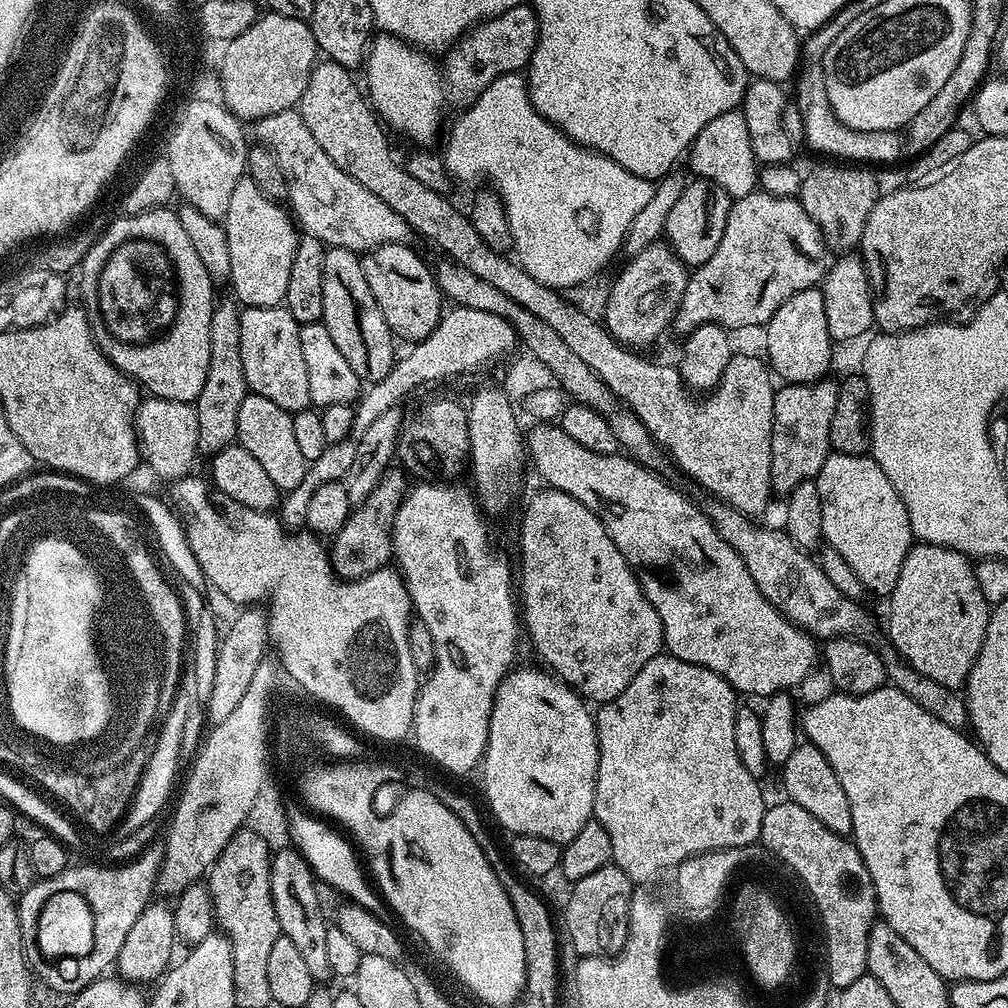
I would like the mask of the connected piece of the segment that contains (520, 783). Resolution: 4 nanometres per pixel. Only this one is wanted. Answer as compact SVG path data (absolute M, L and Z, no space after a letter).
M543 667L518 668L509 671L494 698L488 723L488 744L482 761L484 796L497 822L509 828L509 833L550 838L550 842L563 846L594 816L592 807L598 774L594 712L579 692L551 671Z

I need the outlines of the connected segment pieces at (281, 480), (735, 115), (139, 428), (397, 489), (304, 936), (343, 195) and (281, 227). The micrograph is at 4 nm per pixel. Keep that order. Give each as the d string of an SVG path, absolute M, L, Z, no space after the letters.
M248 394L238 409L237 432L235 439L243 448L250 450L250 455L266 469L266 474L280 488L281 493L292 492L306 478L309 461L302 458L296 439L294 438L294 422L292 413L282 410L282 406L270 402L270 398L262 398Z
M743 111L718 114L718 118L714 118L714 122L706 122L706 126L702 126L698 138L694 138L686 160L692 163L692 168L696 171L695 175L699 179L717 184L733 200L757 191L758 161L754 154L754 146L750 146L750 130L746 130L746 118Z
M154 395L141 399L140 407L136 409L136 434L143 463L146 468L148 464L149 470L154 475L161 476L162 479L168 480L167 482L175 482L193 471L192 463L198 459L199 428L196 409L192 404L158 398Z
M389 470L381 476L380 481L371 494L366 498L366 502L362 502L349 516L346 526L342 526L342 530L338 530L338 534L330 544L330 559L332 569L336 575L342 580L360 580L366 574L370 574L379 568L389 567L392 555L392 527L394 526L394 518L398 514L398 506L404 500L404 494L410 487L409 481L404 481L404 476L395 470Z
M292 846L275 849L272 852L272 869L270 870L270 894L274 902L274 914L278 918L281 936L290 938L302 954L310 970L313 981L328 982L333 979L330 962L326 955L326 930L329 921L324 921L324 912L320 909L320 892L318 880L313 875L302 853Z
M289 110L270 114L266 118L255 121L254 128L256 128L255 139L263 142L274 154L274 158L278 158L278 166L286 178L287 203L290 205L291 215L307 235L318 238L328 248L345 248L357 254L373 252L375 248L387 244L413 243L414 231L406 222L406 218L402 218L402 214L394 214L394 210L390 210L390 206L386 206L386 202L382 202L378 194L370 194L370 190L366 190L362 182L350 178L346 170L330 162L326 150L322 150L322 146L318 146L318 142L314 139L314 134L306 130L299 111Z
M245 174L234 186L230 210L222 223L230 246L230 285L236 291L235 299L250 308L283 305L298 239L298 228L289 209L262 194L251 176Z

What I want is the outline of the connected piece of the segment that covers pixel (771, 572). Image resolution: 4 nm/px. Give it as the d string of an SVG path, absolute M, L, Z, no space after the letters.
M709 499L703 505L703 510L712 524L722 534L730 546L746 562L746 570L750 570L750 578L762 590L762 594L791 624L809 632L810 635L827 642L834 636L863 637L863 632L872 628L872 620L860 609L857 601L846 598L822 574L819 563L812 560L805 549L794 543L784 530L775 532L772 528L759 528L755 519L743 516L730 505L723 504L721 500Z

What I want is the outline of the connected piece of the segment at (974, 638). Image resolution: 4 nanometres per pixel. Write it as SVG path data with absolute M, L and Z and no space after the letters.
M913 543L886 603L888 640L896 647L895 655L918 674L947 688L963 689L982 650L990 615L990 605L978 586L973 561L953 548Z

